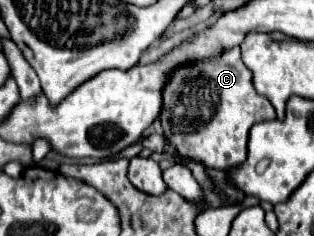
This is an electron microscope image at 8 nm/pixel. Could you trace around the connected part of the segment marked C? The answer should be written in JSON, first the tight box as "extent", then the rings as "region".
{"extent":[159,48,275,170],"region":[[[229,48],[227,52],[223,50],[211,60],[197,60],[191,62],[189,68],[175,68],[165,86],[163,86],[163,106],[159,114],[159,122],[163,126],[163,132],[171,144],[175,144],[177,152],[181,156],[189,156],[193,160],[203,162],[207,168],[215,170],[227,170],[227,166],[239,166],[245,162],[247,156],[247,132],[253,124],[263,122],[263,120],[273,120],[275,110],[273,106],[255,92],[253,88],[253,78],[247,66],[241,62],[239,48]]]}

